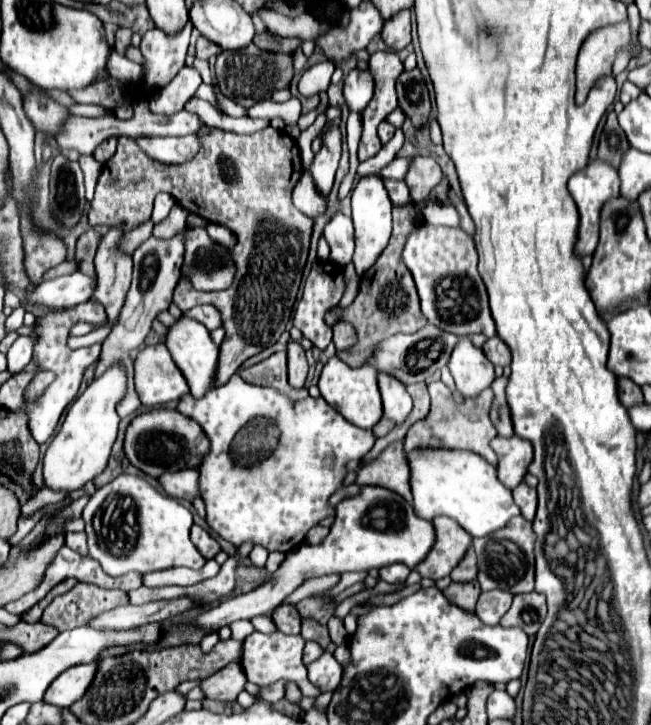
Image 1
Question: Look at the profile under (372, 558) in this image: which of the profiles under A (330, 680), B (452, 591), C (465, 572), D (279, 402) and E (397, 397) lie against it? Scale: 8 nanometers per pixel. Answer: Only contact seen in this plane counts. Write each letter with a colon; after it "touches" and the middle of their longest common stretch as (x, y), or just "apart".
A: apart
B: apart
C: apart
D: touches (295, 547)
E: apart

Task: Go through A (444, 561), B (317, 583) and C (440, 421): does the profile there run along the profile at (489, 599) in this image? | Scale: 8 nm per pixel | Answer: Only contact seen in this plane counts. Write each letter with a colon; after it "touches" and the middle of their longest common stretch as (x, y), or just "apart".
A: apart
B: apart
C: apart

